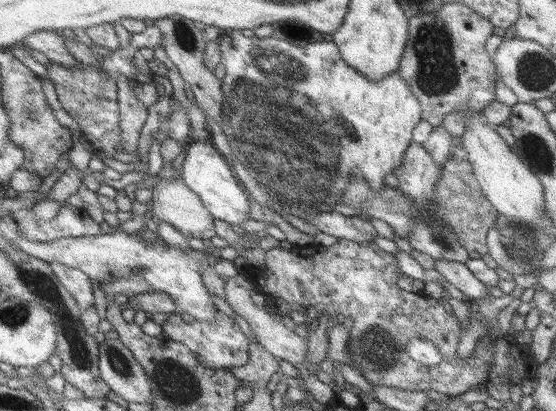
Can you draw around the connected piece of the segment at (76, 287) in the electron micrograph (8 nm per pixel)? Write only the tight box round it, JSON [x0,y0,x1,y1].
[51,263,96,312]

